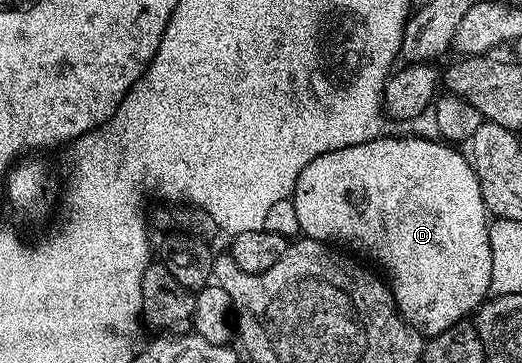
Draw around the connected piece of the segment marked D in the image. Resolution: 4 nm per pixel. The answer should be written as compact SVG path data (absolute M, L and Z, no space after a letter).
M380 134L375 140L359 140L356 146L348 146L340 150L332 150L328 154L320 154L302 172L297 173L294 182L293 202L296 206L296 219L300 221L300 233L303 237L329 242L334 246L342 244L355 244L363 248L370 256L375 256L382 263L381 271L388 281L388 287L394 294L394 301L398 312L411 326L423 337L433 338L444 330L454 328L457 324L467 319L466 315L477 313L484 301L491 295L490 283L492 282L492 250L489 248L488 213L486 203L482 197L482 187L478 176L474 172L474 165L465 155L457 152L457 147L443 142L438 138L427 138L422 134L409 134L401 140L398 136Z

